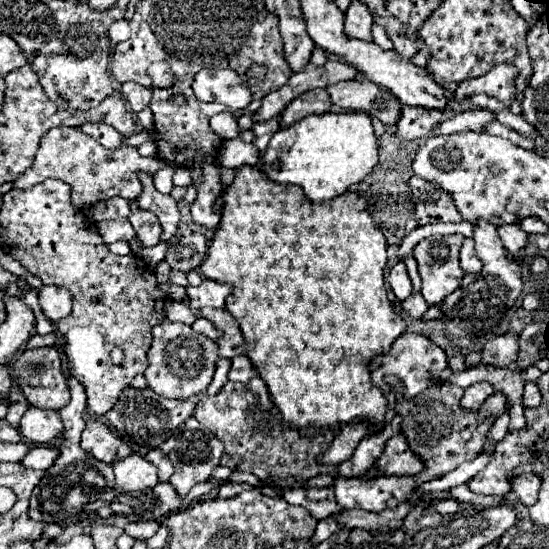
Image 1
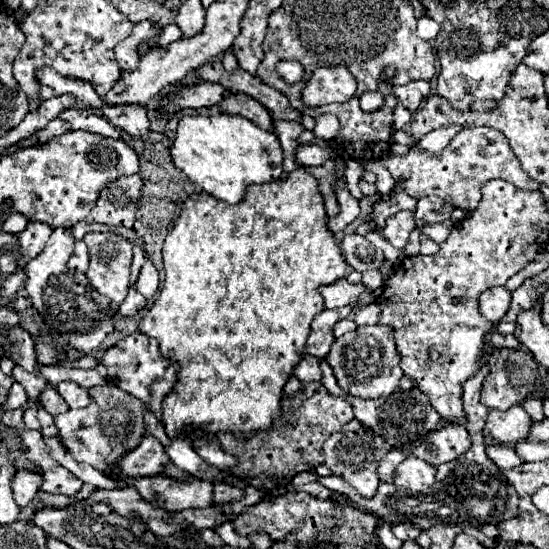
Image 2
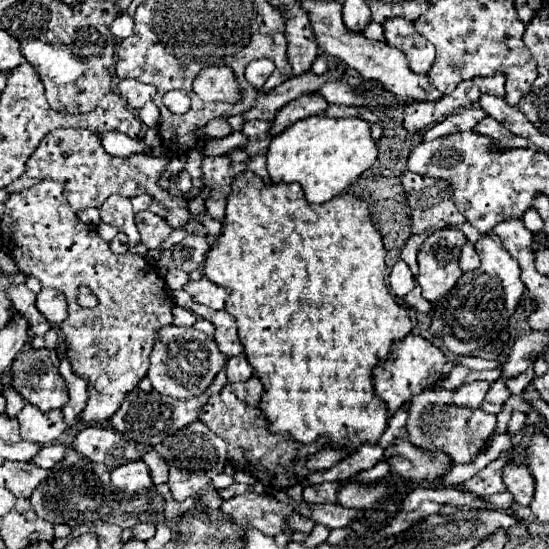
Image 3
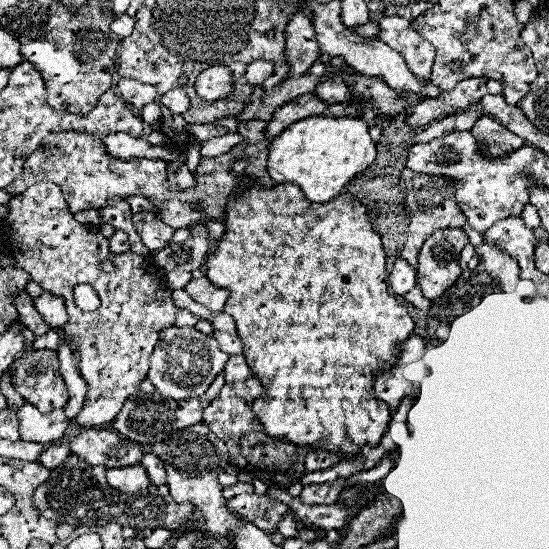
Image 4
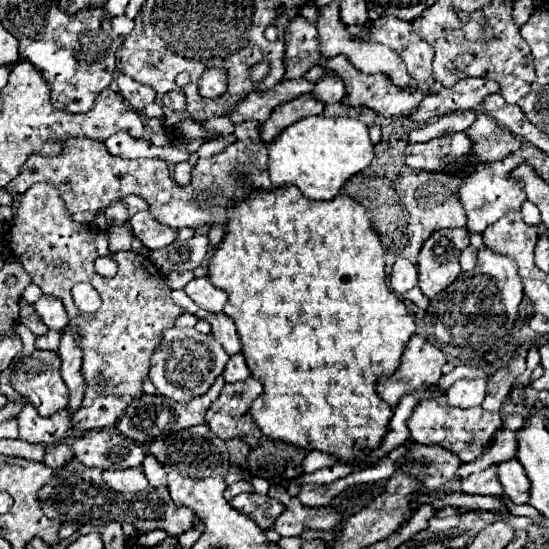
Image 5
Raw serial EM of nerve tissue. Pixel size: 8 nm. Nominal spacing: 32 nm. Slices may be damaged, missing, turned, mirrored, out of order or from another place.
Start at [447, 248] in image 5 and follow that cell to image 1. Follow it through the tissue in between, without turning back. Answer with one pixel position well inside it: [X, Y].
[438, 258]

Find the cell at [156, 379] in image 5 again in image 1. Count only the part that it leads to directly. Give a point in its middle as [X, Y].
[181, 363]

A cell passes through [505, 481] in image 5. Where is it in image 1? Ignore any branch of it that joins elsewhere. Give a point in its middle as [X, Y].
[527, 488]

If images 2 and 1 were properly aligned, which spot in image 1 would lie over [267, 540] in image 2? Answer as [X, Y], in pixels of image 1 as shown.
[281, 540]

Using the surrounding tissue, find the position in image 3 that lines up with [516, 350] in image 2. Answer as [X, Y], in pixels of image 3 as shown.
[32, 350]

